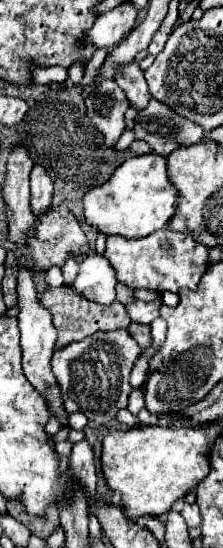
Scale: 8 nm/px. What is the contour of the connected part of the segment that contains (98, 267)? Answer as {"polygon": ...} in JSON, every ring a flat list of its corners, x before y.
{"polygon":[[88,253,78,269,76,279,70,283,70,287,94,301,94,303,102,303,102,305,110,305,116,299,116,275,114,269,110,267,108,259,98,255,98,253]]}

